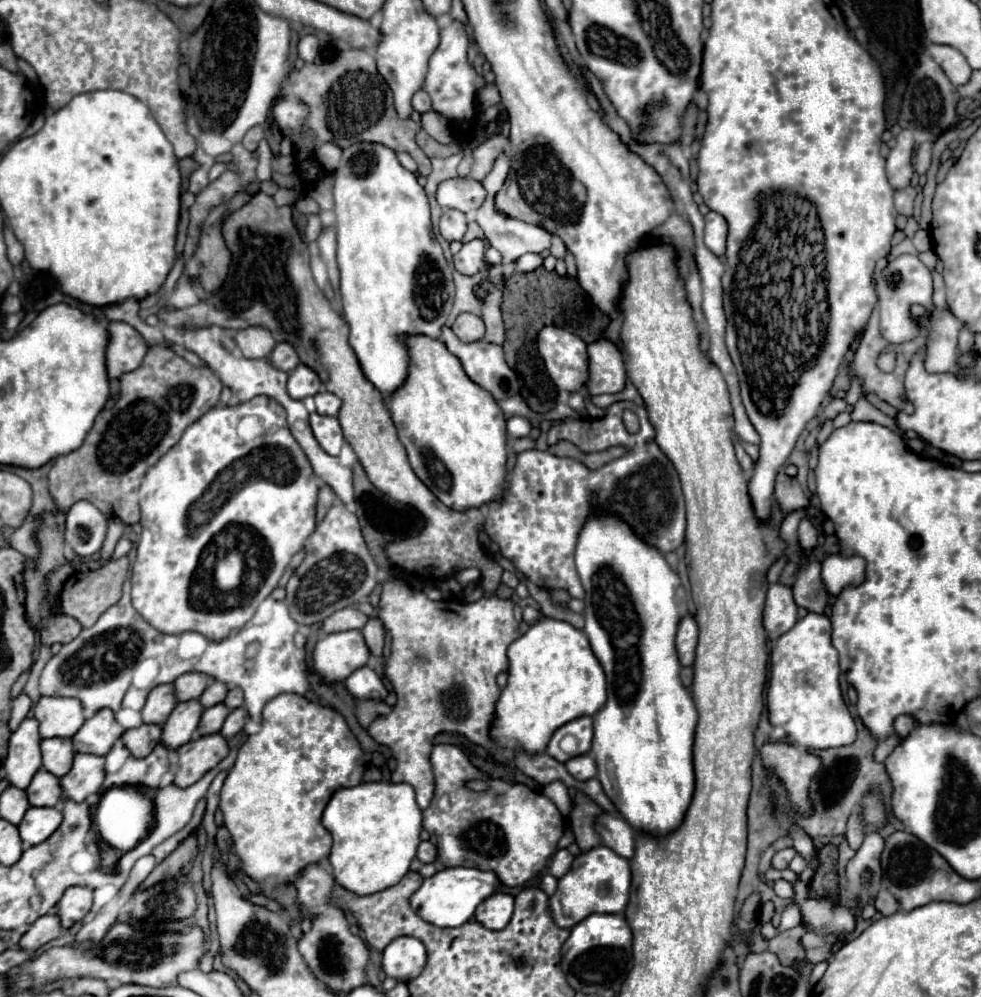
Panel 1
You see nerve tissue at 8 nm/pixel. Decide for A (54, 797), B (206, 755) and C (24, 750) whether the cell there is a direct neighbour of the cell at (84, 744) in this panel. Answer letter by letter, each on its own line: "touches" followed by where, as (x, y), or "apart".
A: apart
B: apart
C: apart

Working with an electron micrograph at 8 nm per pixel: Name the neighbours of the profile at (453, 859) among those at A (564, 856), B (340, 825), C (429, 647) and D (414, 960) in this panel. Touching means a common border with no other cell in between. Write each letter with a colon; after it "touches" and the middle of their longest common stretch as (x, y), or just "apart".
A: touches (549, 859)
B: touches (422, 819)
C: touches (433, 777)
D: apart

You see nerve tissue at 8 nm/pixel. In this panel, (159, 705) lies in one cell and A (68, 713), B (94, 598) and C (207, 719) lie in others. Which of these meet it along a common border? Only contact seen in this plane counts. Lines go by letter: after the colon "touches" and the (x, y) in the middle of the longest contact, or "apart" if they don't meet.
A: apart
B: apart
C: apart

